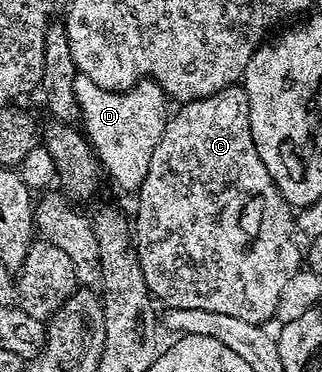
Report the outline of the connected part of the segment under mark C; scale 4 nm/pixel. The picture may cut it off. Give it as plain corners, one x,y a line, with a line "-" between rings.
236,85
226,87
210,97
185,103
179,110
180,112
173,119
171,116
165,122
162,137
154,149
154,157
150,157
150,169
146,169
146,177
135,196
137,199
136,219
134,215
134,246
138,261
142,265
142,277
146,277
146,285
153,300
160,302
161,299
165,308
207,309
209,313
224,313
226,317
236,317
238,321
267,324
267,319
271,320
276,314
278,297
286,281
290,281
290,277
294,277
294,273
301,270
302,251
301,248
300,251
296,248
297,236
294,234
293,212
289,204
280,196
279,189
272,184
272,178
266,173
262,161
256,155
255,147
252,146
243,90

